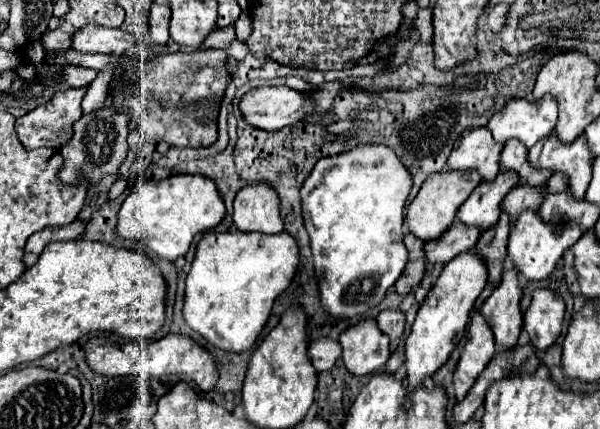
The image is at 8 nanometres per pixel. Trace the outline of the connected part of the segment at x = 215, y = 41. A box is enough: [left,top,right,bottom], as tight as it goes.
[203,26,235,48]

